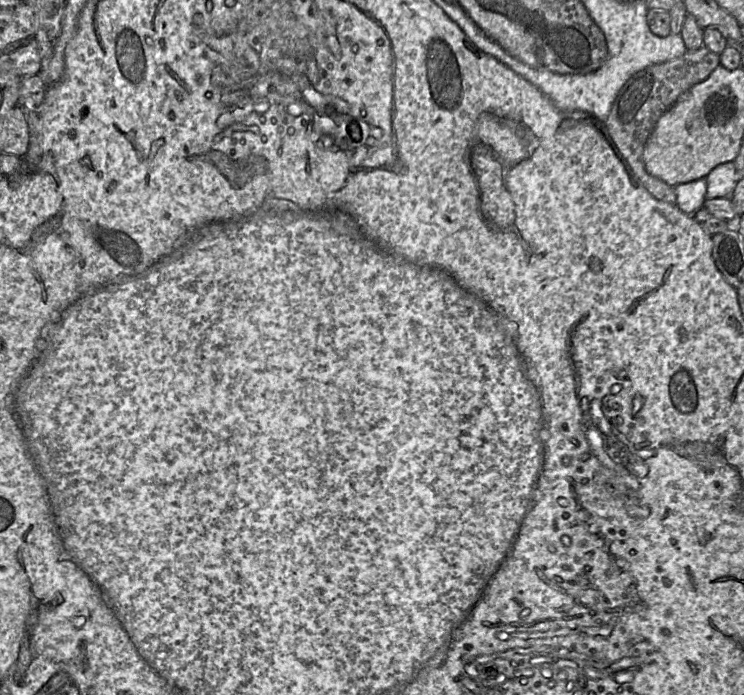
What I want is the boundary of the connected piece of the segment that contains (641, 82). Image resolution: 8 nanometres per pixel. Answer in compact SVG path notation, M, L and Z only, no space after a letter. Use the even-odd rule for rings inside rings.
M702 46L697 50L687 50L682 56L677 58L650 65L628 79L617 93L611 106L609 115L604 121L606 131L611 140L618 149L620 155L632 170L635 178L641 185L657 200L675 204L676 194L674 187L666 184L662 180L651 176L645 170L642 160L645 144L653 131L659 118L671 107L676 101L694 85L707 79L716 67L720 65L720 55L710 51L707 47Z

